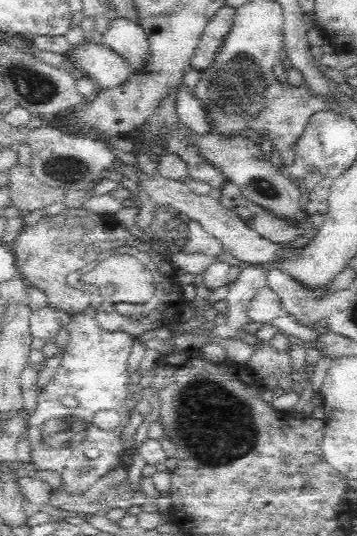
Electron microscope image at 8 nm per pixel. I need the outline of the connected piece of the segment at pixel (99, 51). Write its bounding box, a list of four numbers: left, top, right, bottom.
[69,43,132,91]

